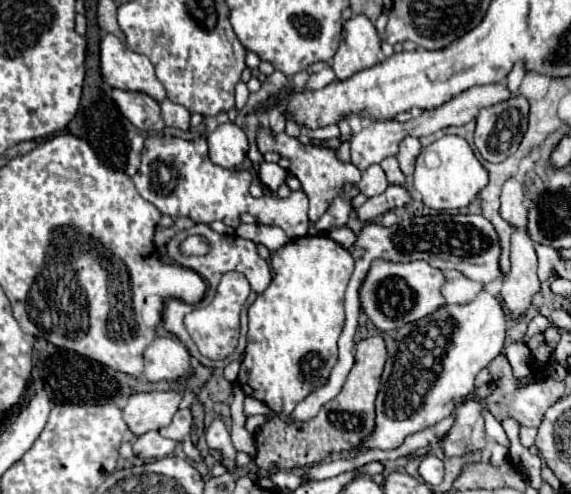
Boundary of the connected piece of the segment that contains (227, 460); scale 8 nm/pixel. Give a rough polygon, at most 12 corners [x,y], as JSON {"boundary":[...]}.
{"boundary":[[221,420],[205,432],[209,448],[221,454],[221,464],[235,470],[237,450]]}

